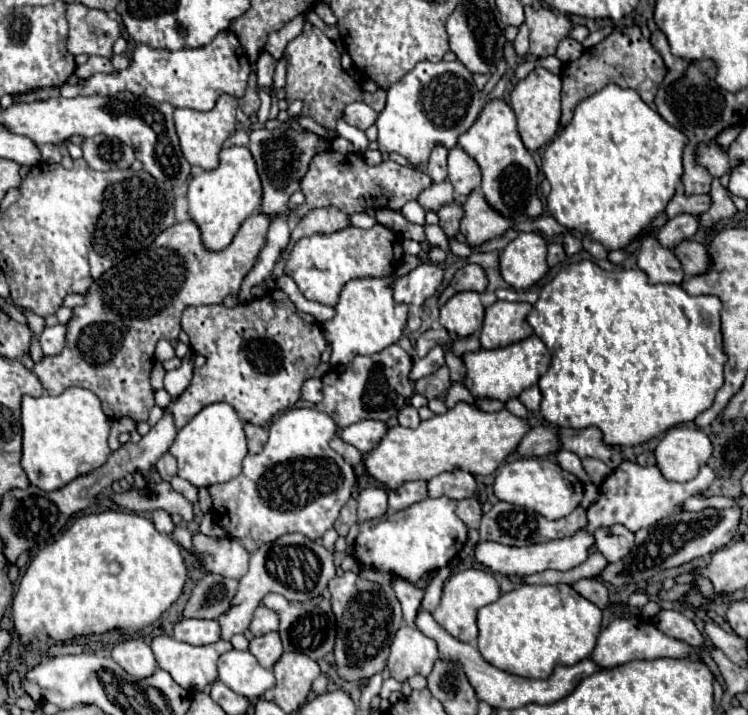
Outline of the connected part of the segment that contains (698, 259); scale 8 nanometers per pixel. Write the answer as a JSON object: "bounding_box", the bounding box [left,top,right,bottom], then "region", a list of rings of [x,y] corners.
{"bounding_box":[673,241,711,277],"region":[[[683,241],[673,249],[673,253],[681,259],[683,269],[689,277],[703,275],[711,267],[711,257],[707,255],[707,247],[697,241]]]}

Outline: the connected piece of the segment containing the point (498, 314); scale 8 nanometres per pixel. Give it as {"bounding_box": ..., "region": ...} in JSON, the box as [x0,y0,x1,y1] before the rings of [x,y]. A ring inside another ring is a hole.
{"bounding_box":[481,301,531,349],"region":[[[495,301],[485,309],[485,323],[481,329],[481,347],[495,349],[505,347],[509,343],[517,343],[529,337],[531,325],[527,323],[527,313],[531,311],[529,303],[511,303],[511,301]]]}

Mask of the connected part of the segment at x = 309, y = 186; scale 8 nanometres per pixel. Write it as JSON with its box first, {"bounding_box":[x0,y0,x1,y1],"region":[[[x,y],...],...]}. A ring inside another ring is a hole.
{"bounding_box":[295,151,433,219],"region":[[[323,151],[311,159],[309,169],[301,179],[301,193],[305,195],[305,203],[295,207],[295,217],[303,219],[303,215],[307,215],[311,209],[329,205],[345,211],[347,215],[363,213],[367,209],[391,209],[399,213],[407,201],[417,199],[417,195],[431,183],[433,181],[427,173],[415,167],[399,165],[393,159],[387,159],[381,165],[371,167],[359,155],[355,155],[355,161],[351,161],[349,155]]]}

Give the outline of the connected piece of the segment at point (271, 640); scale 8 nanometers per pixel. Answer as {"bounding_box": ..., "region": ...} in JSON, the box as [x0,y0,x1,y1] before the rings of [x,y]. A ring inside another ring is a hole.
{"bounding_box":[249,631,283,669],"region":[[[271,631],[263,637],[255,637],[251,643],[249,643],[249,651],[257,657],[257,661],[265,667],[265,669],[271,669],[275,665],[275,661],[281,657],[283,653],[283,647],[281,647],[281,639],[279,639],[279,633],[277,631]]]}

